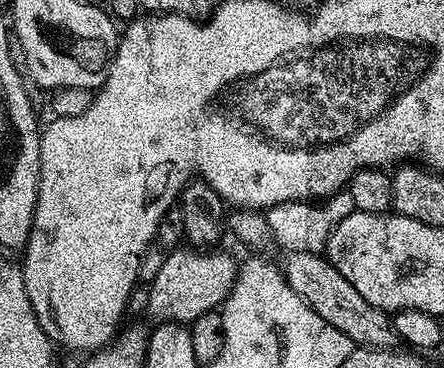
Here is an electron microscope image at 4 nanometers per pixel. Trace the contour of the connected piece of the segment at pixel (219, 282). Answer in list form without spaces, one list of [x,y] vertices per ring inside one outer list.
[[[180,246],[168,251],[157,278],[149,286],[147,312],[155,322],[178,322],[190,325],[201,314],[214,312],[226,300],[235,285],[237,260],[227,252],[200,250],[195,246]]]

